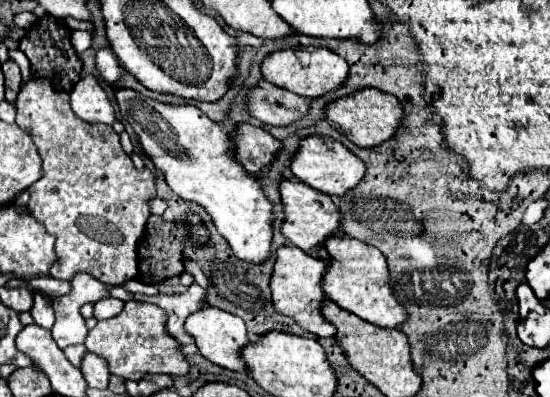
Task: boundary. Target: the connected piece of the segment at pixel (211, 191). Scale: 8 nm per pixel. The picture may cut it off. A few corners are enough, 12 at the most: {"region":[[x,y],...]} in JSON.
{"region":[[115,87],[119,119],[239,259],[265,261],[271,203],[189,103]]}

